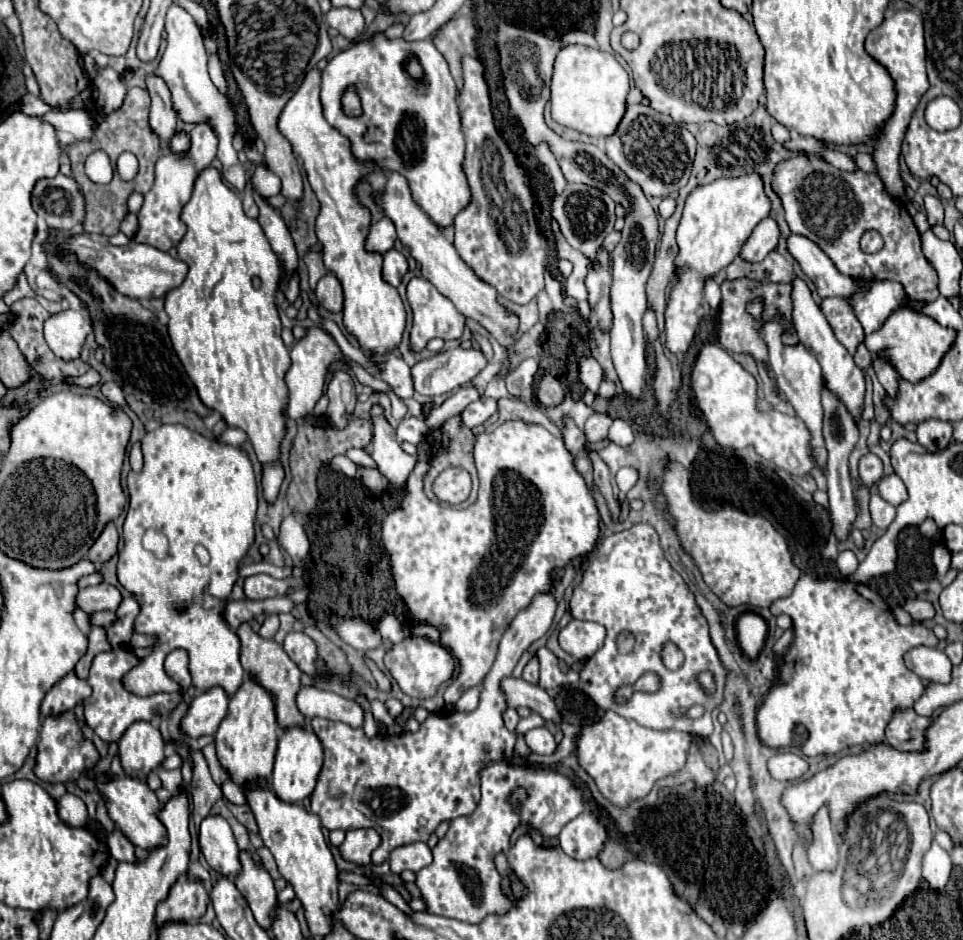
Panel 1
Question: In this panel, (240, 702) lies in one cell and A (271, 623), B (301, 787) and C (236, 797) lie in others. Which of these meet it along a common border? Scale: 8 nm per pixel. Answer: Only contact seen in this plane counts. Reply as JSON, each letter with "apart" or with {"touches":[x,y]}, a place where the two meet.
{"A":"apart","B":{"touches":[274,754]},"C":{"touches":[236,784]}}

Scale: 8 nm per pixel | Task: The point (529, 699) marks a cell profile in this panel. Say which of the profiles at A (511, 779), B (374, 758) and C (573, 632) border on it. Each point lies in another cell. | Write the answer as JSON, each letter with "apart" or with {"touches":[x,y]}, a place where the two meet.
{"A":"apart","B":{"touches":[503,690]},"C":"apart"}

